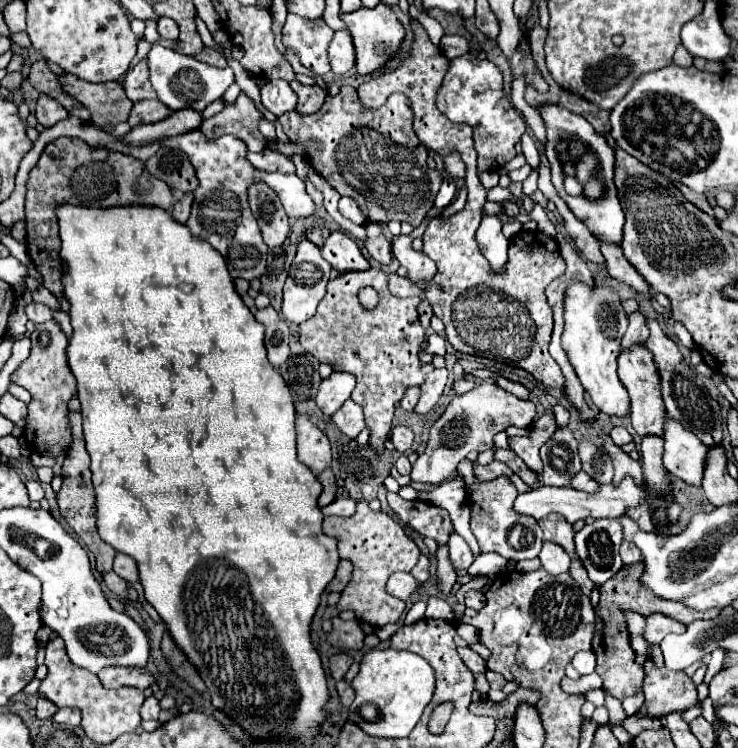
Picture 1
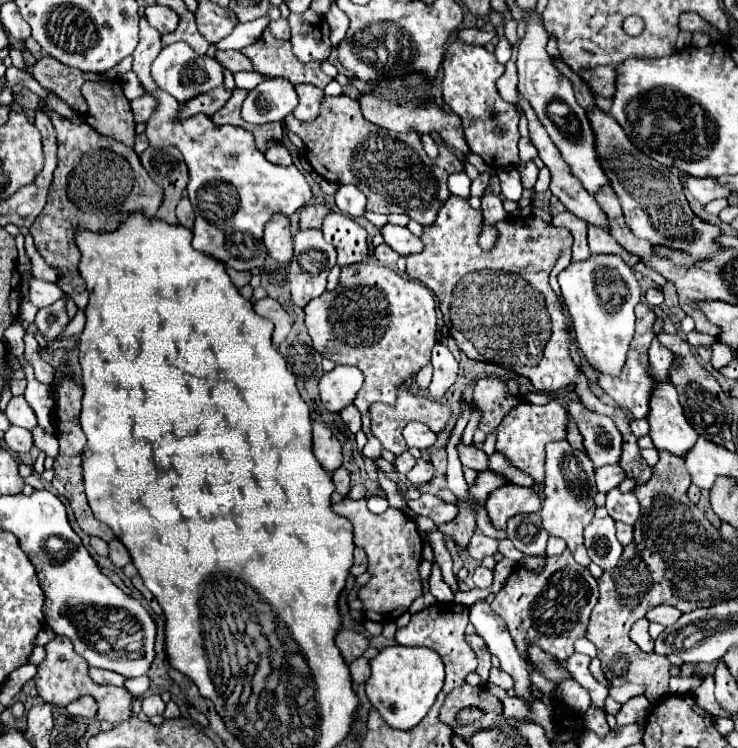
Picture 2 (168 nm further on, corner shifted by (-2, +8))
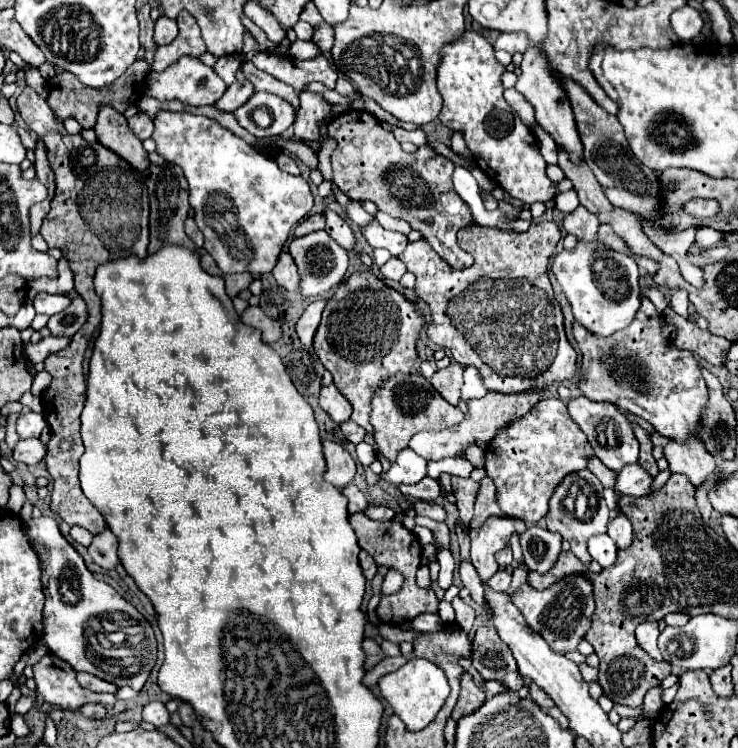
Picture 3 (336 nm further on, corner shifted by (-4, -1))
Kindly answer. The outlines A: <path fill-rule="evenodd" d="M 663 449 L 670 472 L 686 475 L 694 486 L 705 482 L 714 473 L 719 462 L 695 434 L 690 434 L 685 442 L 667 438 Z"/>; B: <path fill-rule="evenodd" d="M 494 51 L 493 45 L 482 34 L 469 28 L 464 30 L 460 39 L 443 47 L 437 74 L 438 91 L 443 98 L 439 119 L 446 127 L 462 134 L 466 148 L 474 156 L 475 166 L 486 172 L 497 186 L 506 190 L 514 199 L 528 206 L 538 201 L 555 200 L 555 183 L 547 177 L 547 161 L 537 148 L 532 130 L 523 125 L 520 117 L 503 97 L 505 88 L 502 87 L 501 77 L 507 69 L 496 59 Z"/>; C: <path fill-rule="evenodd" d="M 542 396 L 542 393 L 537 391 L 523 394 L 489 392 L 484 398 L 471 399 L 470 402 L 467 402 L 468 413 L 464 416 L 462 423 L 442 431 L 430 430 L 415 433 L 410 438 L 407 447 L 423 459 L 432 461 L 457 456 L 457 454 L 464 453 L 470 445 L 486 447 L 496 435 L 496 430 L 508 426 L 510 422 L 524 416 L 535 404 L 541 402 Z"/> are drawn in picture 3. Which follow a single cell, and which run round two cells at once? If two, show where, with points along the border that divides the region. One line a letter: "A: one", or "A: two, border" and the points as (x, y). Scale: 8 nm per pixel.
A: one
B: one
C: one

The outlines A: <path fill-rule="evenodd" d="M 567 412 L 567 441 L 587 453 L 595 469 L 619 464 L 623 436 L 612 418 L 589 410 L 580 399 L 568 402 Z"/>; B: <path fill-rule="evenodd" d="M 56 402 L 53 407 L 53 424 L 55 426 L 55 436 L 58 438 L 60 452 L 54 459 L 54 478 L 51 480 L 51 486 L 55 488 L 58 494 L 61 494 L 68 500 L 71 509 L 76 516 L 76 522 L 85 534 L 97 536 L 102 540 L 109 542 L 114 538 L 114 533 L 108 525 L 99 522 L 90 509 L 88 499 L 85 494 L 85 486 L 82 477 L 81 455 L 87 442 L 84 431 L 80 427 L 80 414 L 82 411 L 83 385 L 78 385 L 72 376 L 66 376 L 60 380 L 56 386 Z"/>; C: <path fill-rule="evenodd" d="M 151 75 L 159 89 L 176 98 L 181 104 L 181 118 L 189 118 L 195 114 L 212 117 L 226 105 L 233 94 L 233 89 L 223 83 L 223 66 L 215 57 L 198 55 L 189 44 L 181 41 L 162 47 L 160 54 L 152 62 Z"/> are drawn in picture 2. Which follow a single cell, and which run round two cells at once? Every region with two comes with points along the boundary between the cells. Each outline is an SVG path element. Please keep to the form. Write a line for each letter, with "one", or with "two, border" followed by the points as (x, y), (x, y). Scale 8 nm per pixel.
A: two, border (569, 417), (574, 421), (586, 452)
B: one
C: two, border (223, 83), (206, 92), (199, 93), (181, 104)

